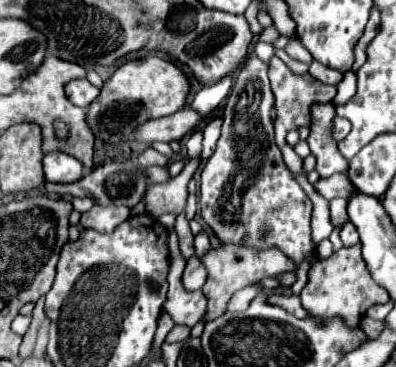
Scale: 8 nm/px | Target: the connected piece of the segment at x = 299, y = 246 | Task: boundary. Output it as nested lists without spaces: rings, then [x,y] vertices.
[[[251,53],[249,59],[245,61],[243,69],[235,75],[235,83],[231,89],[231,95],[225,101],[223,107],[223,127],[221,127],[221,137],[217,141],[217,149],[211,155],[211,159],[205,163],[203,173],[201,173],[201,183],[199,183],[199,209],[203,221],[213,229],[217,239],[221,243],[245,243],[253,249],[271,249],[277,247],[281,249],[293,263],[295,271],[277,275],[281,287],[291,287],[297,279],[297,267],[309,259],[315,257],[315,243],[311,239],[311,201],[307,193],[301,189],[301,185],[293,179],[293,173],[287,169],[283,155],[275,143],[273,135],[273,121],[269,117],[271,107],[275,105],[269,77],[267,77],[267,65]]]

